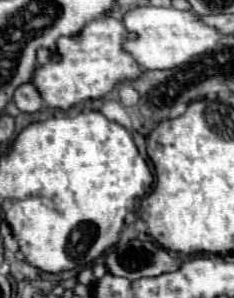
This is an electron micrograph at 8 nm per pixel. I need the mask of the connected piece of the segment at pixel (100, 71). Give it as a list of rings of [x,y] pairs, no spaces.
[[[102,18],[90,22],[80,36],[76,38],[60,38],[58,52],[60,62],[54,62],[48,50],[38,52],[40,68],[34,74],[34,84],[42,94],[46,106],[54,108],[70,108],[84,100],[104,98],[116,84],[136,80],[144,74],[144,68],[122,48],[126,40],[132,40],[134,32],[126,30],[124,24],[116,18]]]

